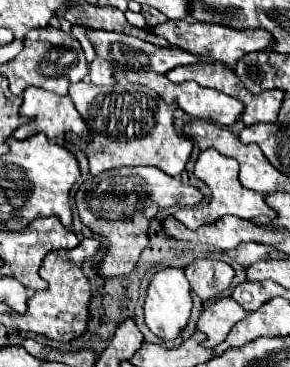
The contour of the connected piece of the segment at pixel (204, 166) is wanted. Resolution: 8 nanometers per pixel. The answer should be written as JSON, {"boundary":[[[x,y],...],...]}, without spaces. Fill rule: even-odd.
{"boundary":[[[205,149],[199,153],[197,163],[195,163],[195,177],[199,177],[203,183],[209,185],[211,189],[211,201],[209,205],[203,207],[187,207],[187,209],[179,209],[173,217],[179,219],[185,227],[189,229],[197,229],[205,223],[213,223],[215,219],[223,217],[223,215],[235,215],[241,219],[253,219],[257,215],[267,215],[269,219],[273,219],[273,209],[269,209],[269,205],[263,201],[263,195],[251,189],[245,189],[239,179],[237,179],[237,161],[231,157],[225,157],[221,153],[217,153],[215,149]]]}

